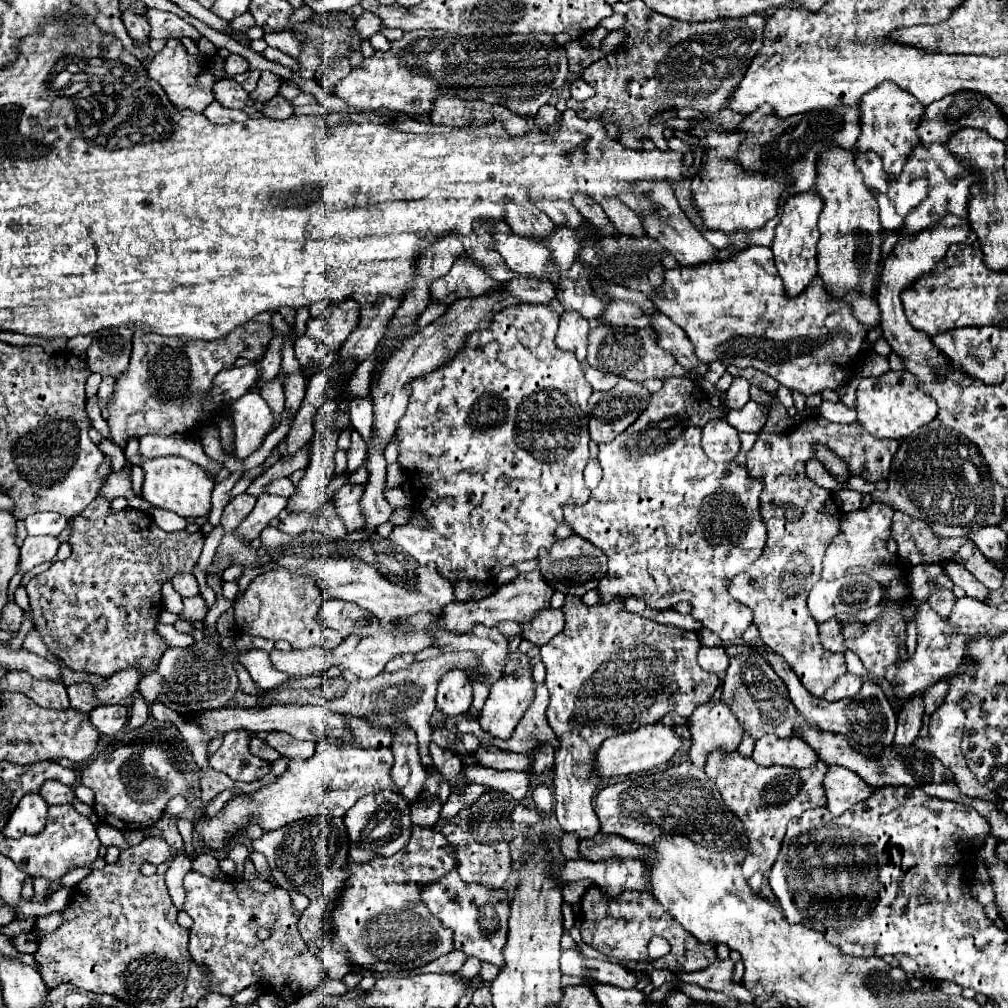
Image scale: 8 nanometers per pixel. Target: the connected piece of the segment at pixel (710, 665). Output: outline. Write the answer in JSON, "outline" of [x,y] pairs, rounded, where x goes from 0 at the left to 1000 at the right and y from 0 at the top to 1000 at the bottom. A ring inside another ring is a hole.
{"outline":[[[697,641],[693,645],[693,659],[701,667],[717,669],[719,663],[723,663],[723,651],[719,647],[719,641]]]}

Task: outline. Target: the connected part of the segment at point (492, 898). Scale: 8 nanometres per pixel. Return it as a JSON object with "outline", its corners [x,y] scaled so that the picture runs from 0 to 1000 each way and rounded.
{"outline":[[[447,865],[438,873],[422,879],[418,885],[418,893],[441,919],[449,921],[453,942],[487,956],[489,952],[497,952],[497,940],[501,937],[501,919],[505,911],[505,893],[501,889],[493,893],[491,885],[483,883],[477,877],[463,877],[455,871],[453,865]]]}

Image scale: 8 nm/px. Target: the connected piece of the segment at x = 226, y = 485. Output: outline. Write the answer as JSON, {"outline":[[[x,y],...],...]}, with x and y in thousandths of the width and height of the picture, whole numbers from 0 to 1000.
{"outline":[[[231,468],[225,476],[213,480],[213,486],[211,486],[211,490],[209,490],[209,500],[211,500],[211,502],[209,502],[209,510],[207,510],[209,522],[217,522],[217,520],[219,520],[221,504],[225,502],[225,498],[227,498],[227,488],[229,488],[229,484],[233,482],[233,478],[237,476],[237,472],[239,472],[239,468]]]}

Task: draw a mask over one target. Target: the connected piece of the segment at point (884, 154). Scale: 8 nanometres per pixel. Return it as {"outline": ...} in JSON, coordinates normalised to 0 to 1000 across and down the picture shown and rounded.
{"outline":[[[878,79],[854,97],[854,135],[848,145],[852,149],[870,151],[876,159],[876,167],[884,173],[892,173],[900,159],[900,153],[912,143],[910,127],[916,111],[918,107],[914,107],[914,103],[910,103],[906,95],[890,87],[890,83]]]}

